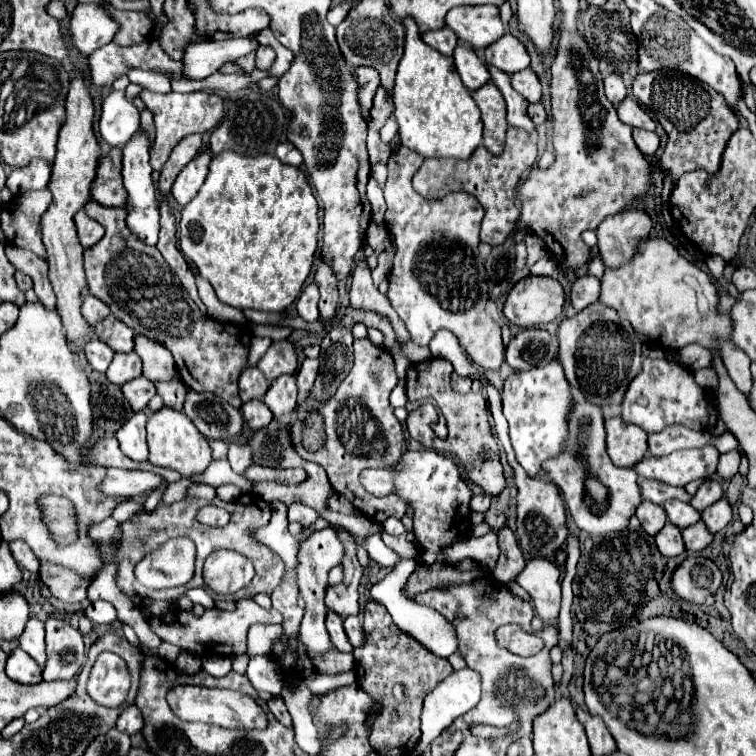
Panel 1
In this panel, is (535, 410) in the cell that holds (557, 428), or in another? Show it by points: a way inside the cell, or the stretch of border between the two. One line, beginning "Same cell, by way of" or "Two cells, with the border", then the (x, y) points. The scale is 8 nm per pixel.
Same cell, by way of (547, 416)

